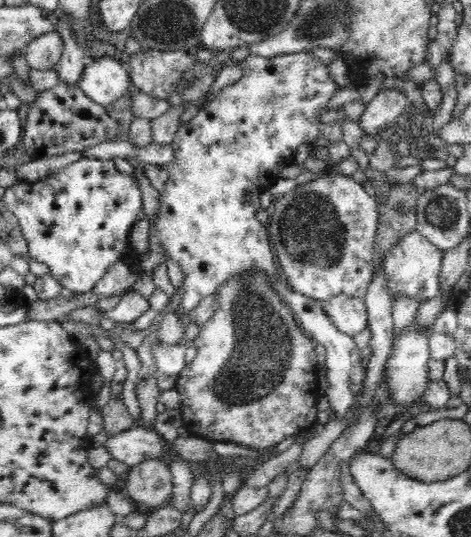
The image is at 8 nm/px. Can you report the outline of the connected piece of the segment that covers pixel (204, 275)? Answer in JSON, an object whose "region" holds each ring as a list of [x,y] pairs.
{"region":[[[288,53],[275,57],[249,55],[249,58],[245,58],[243,62],[245,62],[245,64],[240,66],[241,70],[244,72],[243,77],[241,77],[238,82],[235,82],[235,84],[231,84],[231,86],[223,88],[223,90],[216,95],[216,99],[213,100],[213,102],[210,102],[207,104],[207,106],[204,106],[196,116],[191,117],[190,120],[184,122],[177,129],[175,138],[170,144],[175,154],[174,162],[163,166],[149,166],[149,164],[147,164],[147,168],[145,168],[145,176],[147,179],[149,179],[150,184],[159,191],[161,204],[160,213],[158,214],[158,221],[154,227],[150,226],[149,228],[149,251],[145,254],[135,255],[135,257],[138,257],[138,259],[135,259],[136,265],[138,266],[140,272],[147,272],[147,274],[151,274],[152,270],[156,266],[165,263],[165,257],[163,256],[164,252],[169,254],[173,260],[179,262],[179,266],[183,271],[184,279],[184,295],[182,296],[183,299],[180,310],[183,316],[191,313],[195,308],[197,308],[197,306],[199,306],[199,302],[202,302],[203,298],[215,293],[215,290],[217,290],[221,284],[229,282],[233,276],[234,278],[237,278],[237,276],[243,276],[245,272],[264,272],[264,274],[268,276],[270,287],[274,288],[278,292],[281,299],[283,299],[283,301],[289,305],[291,311],[293,311],[295,320],[302,328],[303,334],[310,337],[314,342],[321,344],[321,346],[325,348],[325,365],[327,365],[328,370],[326,381],[327,386],[326,390],[323,392],[323,395],[328,397],[330,408],[334,411],[335,415],[337,417],[342,417],[346,412],[349,412],[353,407],[358,405],[358,394],[361,392],[363,381],[366,375],[366,361],[361,358],[361,349],[355,344],[352,336],[343,334],[343,332],[339,331],[339,329],[335,327],[335,324],[331,323],[331,319],[329,319],[327,314],[324,312],[323,302],[308,298],[308,296],[293,291],[293,289],[291,289],[284,282],[277,267],[276,255],[274,254],[271,246],[268,232],[265,229],[265,224],[262,224],[259,220],[257,220],[257,216],[255,215],[257,214],[257,210],[260,208],[259,196],[261,196],[261,193],[268,190],[275,180],[280,178],[279,174],[281,174],[281,170],[283,170],[283,168],[287,168],[288,166],[295,164],[295,153],[297,150],[299,150],[299,146],[303,146],[303,144],[311,145],[313,142],[315,142],[315,140],[319,140],[319,138],[323,136],[321,130],[324,124],[319,118],[321,118],[321,114],[323,114],[323,112],[328,111],[327,105],[333,98],[334,94],[338,91],[338,85],[331,77],[327,64],[323,64],[323,62],[321,62],[319,58],[316,58],[312,53]]]}

